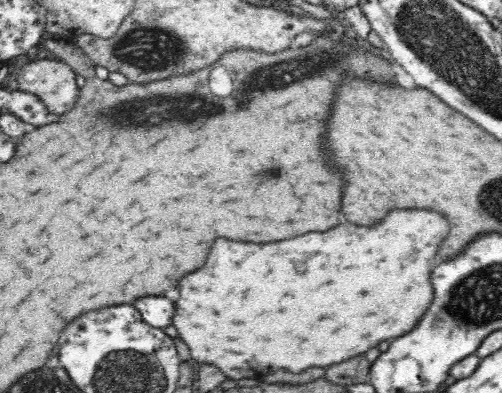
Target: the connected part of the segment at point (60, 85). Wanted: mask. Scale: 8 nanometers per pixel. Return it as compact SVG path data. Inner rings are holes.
M42 58L24 61L17 69L19 91L33 93L45 104L49 113L67 113L80 97L75 72L64 61Z

